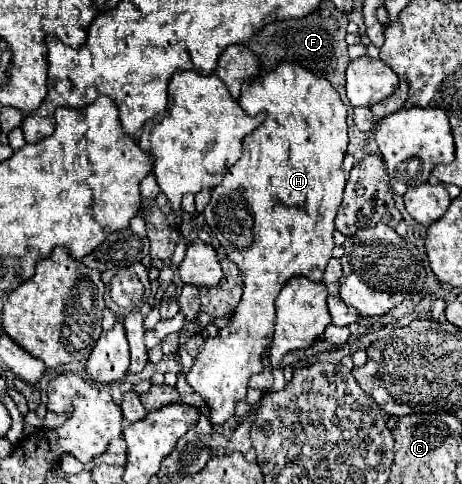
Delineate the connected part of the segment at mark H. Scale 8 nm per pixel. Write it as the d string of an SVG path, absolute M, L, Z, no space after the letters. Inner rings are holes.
M279 60L273 68L269 70L261 70L251 82L247 82L243 88L241 88L241 96L239 96L239 106L249 114L249 116L257 116L261 110L267 110L267 118L251 132L245 136L243 140L243 156L237 164L233 164L227 172L225 172L225 178L219 186L213 188L211 192L211 202L205 206L203 210L203 216L205 216L205 224L211 228L211 232L219 238L221 246L225 248L225 254L229 260L233 260L239 270L245 274L245 280L243 280L243 298L239 302L239 306L235 308L235 314L233 314L233 320L229 326L221 328L219 330L219 336L217 338L209 338L203 348L199 350L197 358L195 358L195 364L193 368L187 372L187 384L205 400L207 408L209 408L209 422L213 422L213 426L219 426L219 424L225 424L233 414L235 414L235 408L237 408L237 402L245 398L247 394L247 382L249 378L255 374L255 372L261 372L261 354L263 350L271 344L273 340L273 326L275 326L275 298L279 296L283 284L293 278L293 276L305 276L309 280L315 280L319 282L321 276L323 276L323 270L331 258L331 250L333 250L333 220L335 220L335 212L341 204L341 196L343 196L343 188L345 188L345 182L347 182L347 174L343 172L343 156L345 156L345 150L347 150L347 110L345 110L345 104L341 102L337 90L333 88L333 84L325 78L325 74L317 74L309 68L305 68L303 64L297 64L297 62L289 62L289 60Z

